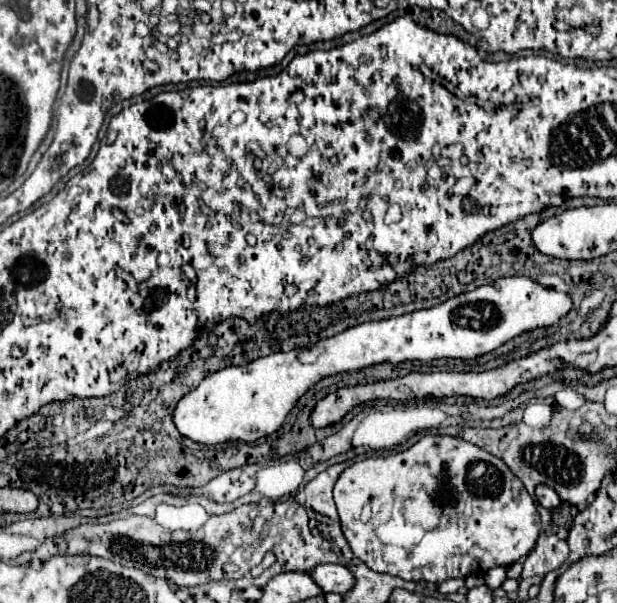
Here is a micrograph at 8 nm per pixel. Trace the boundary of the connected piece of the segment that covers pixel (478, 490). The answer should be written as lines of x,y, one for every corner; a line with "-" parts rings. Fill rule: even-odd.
426,435
402,453
364,459
346,467
334,485
334,501
352,553
372,571
396,575
406,581
442,583
450,577
484,575
492,565
508,567
530,553
540,533
540,515
534,499
504,461
460,437
448,435
-
396,519
402,519
404,525
418,525
416,541
406,527
400,529
402,533
390,531

